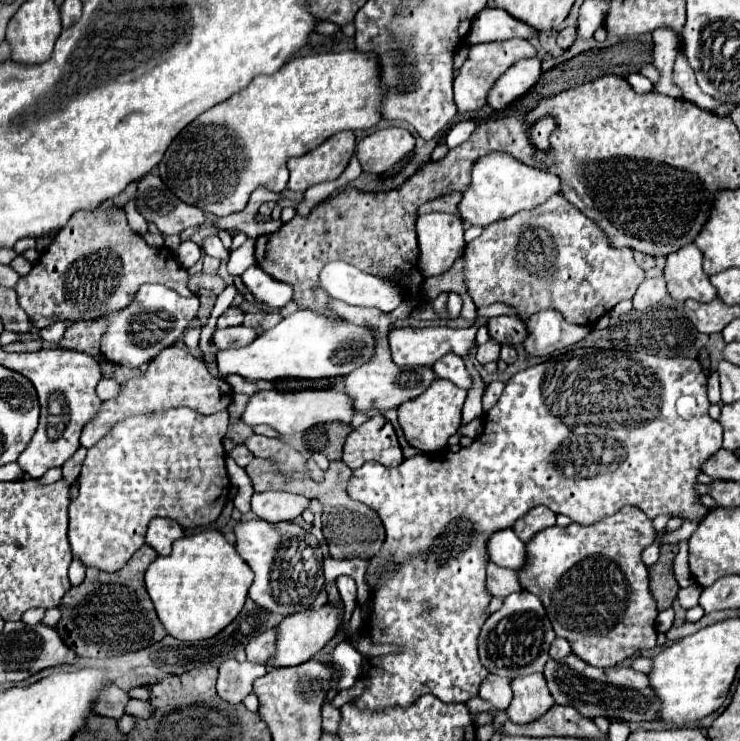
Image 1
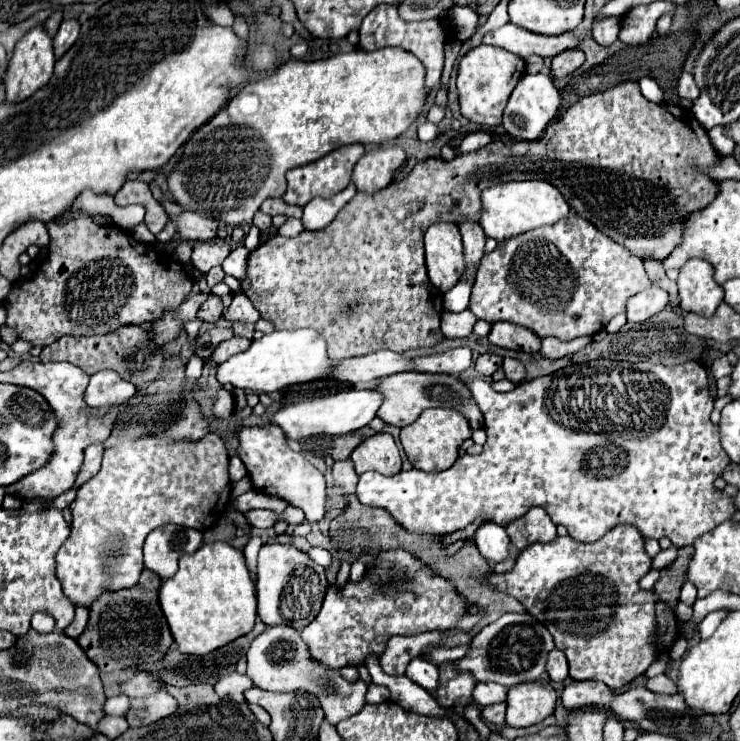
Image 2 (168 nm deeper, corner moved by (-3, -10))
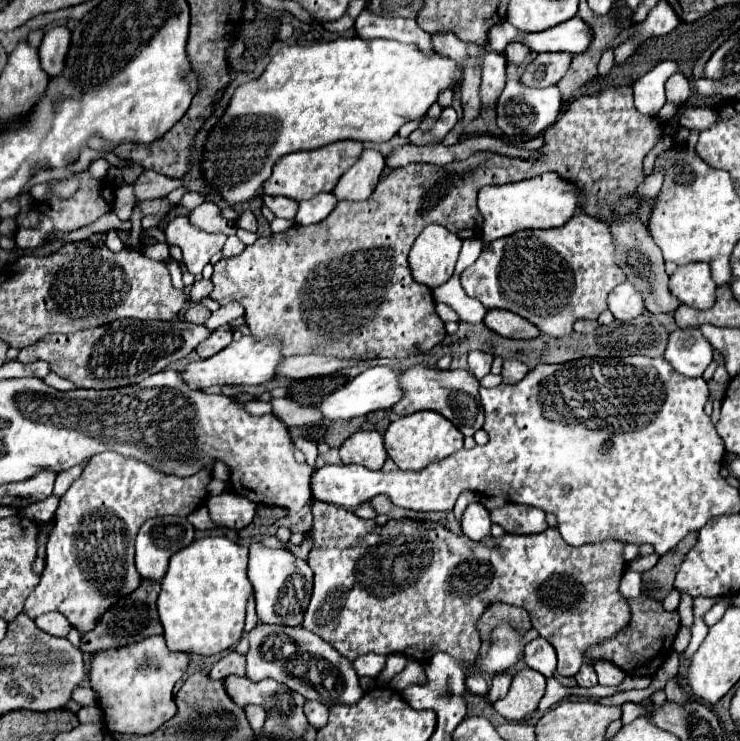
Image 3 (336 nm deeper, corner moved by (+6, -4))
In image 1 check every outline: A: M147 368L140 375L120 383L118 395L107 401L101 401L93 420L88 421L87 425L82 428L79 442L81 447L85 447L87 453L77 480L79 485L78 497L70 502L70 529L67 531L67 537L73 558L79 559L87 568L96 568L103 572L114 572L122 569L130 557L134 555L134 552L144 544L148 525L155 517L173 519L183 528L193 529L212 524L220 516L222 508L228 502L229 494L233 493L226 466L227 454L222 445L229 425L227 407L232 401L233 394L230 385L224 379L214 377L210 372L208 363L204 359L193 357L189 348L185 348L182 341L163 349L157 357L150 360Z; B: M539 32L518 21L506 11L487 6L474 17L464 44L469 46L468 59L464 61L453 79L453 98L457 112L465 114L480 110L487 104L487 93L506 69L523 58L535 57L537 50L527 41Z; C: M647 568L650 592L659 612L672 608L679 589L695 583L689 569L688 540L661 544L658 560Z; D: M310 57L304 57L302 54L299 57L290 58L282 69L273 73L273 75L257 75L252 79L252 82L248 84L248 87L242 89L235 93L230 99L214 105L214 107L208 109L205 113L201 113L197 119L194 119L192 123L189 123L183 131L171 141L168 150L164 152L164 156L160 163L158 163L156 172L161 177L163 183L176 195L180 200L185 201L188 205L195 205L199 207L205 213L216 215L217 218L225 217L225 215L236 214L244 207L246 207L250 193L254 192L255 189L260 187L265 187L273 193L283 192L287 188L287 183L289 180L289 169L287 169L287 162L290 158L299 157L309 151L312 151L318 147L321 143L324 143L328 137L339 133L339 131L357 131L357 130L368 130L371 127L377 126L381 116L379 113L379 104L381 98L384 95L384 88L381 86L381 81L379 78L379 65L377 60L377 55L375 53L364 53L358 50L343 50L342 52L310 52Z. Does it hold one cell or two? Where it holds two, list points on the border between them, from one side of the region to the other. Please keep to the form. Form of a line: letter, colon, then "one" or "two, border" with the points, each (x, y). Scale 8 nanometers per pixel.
A: two, border (226, 410), (201, 414), (188, 406), (178, 406), (128, 415), (86, 449)
B: two, border (526, 40), (521, 37), (512, 37), (503, 40), (480, 42), (469, 46)
C: two, border (677, 544), (678, 549), (673, 558), (672, 572), (673, 577), (681, 587)
D: one

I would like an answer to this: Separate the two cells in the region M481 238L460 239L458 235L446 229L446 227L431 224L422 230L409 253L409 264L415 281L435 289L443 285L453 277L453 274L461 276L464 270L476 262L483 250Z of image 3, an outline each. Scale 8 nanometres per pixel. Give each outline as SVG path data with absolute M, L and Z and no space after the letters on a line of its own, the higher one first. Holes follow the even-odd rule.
M431 224L422 230L409 253L409 264L415 281L435 289L450 280L463 239L446 229Z
M481 238L465 239L462 242L459 257L455 266L455 274L461 276L464 270L476 262L483 250Z

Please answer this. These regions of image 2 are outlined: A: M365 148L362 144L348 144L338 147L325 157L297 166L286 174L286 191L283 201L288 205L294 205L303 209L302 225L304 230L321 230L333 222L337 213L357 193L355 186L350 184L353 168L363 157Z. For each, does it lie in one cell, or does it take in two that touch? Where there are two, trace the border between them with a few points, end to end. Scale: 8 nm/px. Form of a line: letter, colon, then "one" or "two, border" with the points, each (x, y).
A: two, border (349, 185), (326, 198), (315, 196), (301, 207)

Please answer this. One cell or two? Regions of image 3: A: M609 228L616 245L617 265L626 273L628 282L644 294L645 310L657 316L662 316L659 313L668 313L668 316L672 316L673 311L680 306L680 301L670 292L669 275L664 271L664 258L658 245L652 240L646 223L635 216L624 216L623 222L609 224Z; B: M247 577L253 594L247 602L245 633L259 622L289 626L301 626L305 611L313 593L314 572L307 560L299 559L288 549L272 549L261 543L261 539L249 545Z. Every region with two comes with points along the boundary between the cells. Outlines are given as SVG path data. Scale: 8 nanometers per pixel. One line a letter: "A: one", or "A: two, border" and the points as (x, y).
A: one
B: two, border (253, 593), (255, 612), (259, 621)

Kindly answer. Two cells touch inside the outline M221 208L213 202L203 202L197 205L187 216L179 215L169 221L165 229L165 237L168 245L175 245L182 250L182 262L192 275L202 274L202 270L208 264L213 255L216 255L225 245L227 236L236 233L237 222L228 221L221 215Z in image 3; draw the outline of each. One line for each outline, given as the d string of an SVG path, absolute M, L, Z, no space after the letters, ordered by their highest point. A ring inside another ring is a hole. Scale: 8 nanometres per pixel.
M203 202L197 205L187 215L191 225L196 229L211 234L224 234L226 236L236 233L237 222L228 221L221 215L221 208L213 202Z
M179 215L169 221L165 229L168 245L175 245L182 250L182 262L192 275L202 274L213 255L216 255L225 245L227 236L211 234L196 229L190 224L188 216Z

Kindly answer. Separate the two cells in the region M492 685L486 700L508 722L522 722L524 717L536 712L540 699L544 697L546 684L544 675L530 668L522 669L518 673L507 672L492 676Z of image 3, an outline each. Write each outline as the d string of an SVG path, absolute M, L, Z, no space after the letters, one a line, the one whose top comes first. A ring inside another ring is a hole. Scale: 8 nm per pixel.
M530 668L522 669L518 673L513 674L513 679L508 691L508 694L499 701L494 703L493 708L508 722L522 722L524 717L536 712L540 699L544 697L546 691L546 684L544 675L533 671Z
M513 672L501 673L492 676L492 685L489 686L489 691L486 700L489 705L494 706L496 701L502 699L508 694L511 681L513 679Z

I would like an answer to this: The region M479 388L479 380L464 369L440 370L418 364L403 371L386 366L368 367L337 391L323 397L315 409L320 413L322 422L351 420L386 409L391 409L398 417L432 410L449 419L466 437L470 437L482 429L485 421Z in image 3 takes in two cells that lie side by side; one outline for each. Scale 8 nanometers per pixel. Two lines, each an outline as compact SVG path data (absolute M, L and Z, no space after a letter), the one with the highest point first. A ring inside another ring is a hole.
M411 365L408 366L408 368L404 368L403 371L399 371L397 386L400 387L403 395L400 400L392 406L391 410L392 413L396 413L398 417L411 415L411 413L423 410L432 410L440 413L440 415L443 415L446 419L449 419L466 437L474 436L476 431L482 429L485 418L484 408L482 408L479 396L480 383L469 371L464 369L440 370L425 365Z
M386 366L368 367L364 372L347 381L315 406L321 416L322 422L346 421L365 417L379 410L390 410L402 397L402 391L397 386L399 370L390 369Z

